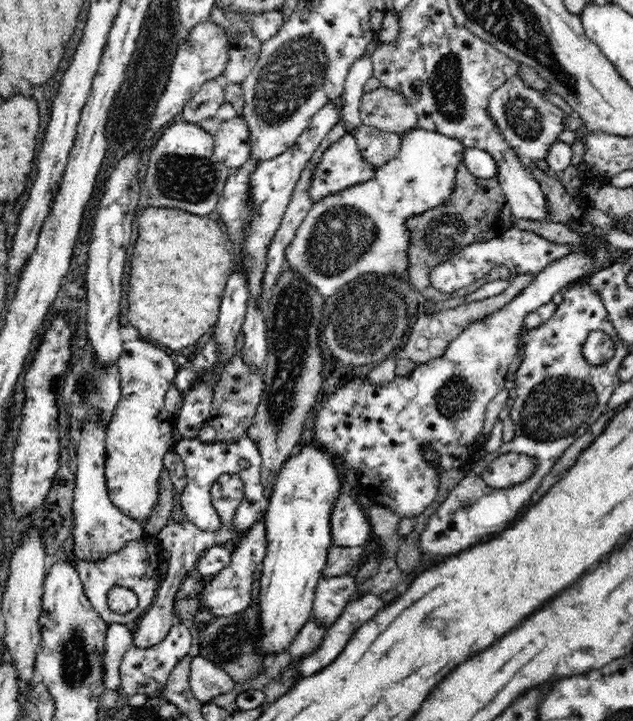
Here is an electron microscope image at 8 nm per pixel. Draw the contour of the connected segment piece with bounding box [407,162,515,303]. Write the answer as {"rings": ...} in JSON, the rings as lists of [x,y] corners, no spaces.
{"rings":[[[464,162],[456,168],[454,190],[444,204],[422,212],[420,216],[412,217],[407,222],[410,231],[410,246],[408,246],[408,281],[416,291],[422,293],[423,300],[438,303],[448,301],[440,296],[440,291],[430,283],[431,270],[440,263],[451,259],[465,246],[486,242],[498,238],[506,230],[515,226],[515,219],[504,190],[496,178],[478,178],[468,171]]]}

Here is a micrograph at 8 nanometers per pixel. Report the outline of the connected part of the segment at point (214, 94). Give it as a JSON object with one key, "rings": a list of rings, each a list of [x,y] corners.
{"rings":[[[208,80],[184,105],[182,118],[187,123],[197,124],[212,118],[218,113],[221,104],[226,102],[225,90],[215,80]]]}

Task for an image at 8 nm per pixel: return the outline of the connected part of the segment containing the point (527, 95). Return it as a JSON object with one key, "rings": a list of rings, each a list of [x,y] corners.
{"rings":[[[516,74],[497,88],[488,101],[488,115],[503,134],[510,148],[519,156],[537,161],[545,159],[550,146],[558,141],[565,123],[565,113],[548,101],[544,93],[524,85]]]}

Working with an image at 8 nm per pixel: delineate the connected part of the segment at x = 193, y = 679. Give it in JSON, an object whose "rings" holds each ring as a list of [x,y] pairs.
{"rings":[[[200,654],[194,657],[190,668],[190,689],[201,703],[210,703],[218,695],[235,688],[232,677]]]}

